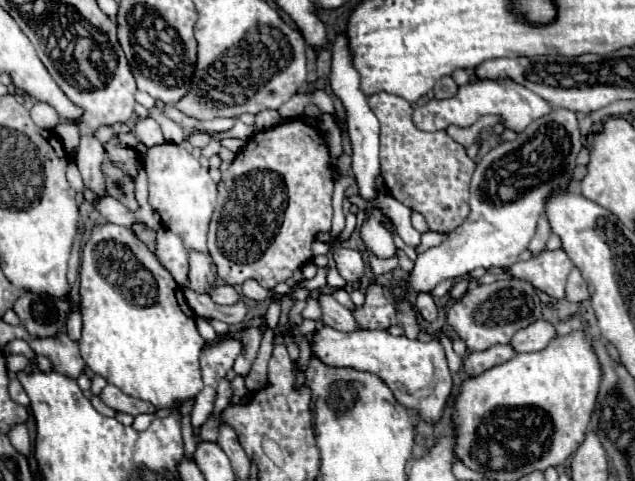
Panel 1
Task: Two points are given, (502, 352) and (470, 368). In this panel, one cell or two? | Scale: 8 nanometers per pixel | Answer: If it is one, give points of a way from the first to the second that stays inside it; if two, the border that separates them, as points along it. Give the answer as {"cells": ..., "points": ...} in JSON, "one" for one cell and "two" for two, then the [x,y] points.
{"cells":"one","points":[[493,351]]}

